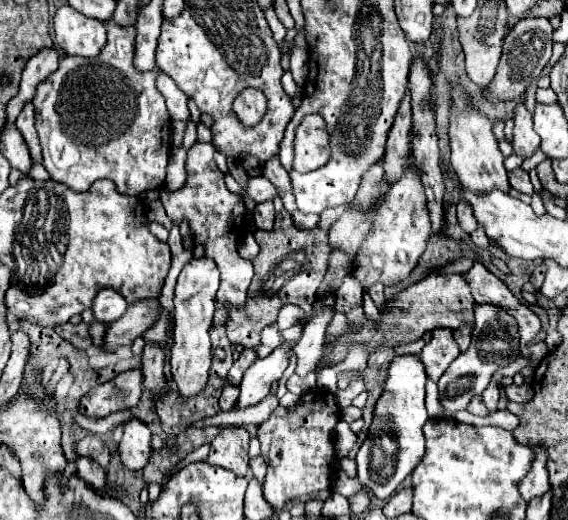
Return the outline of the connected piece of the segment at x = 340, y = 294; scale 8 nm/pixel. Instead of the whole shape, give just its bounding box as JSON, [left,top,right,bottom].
[335,275,363,313]

